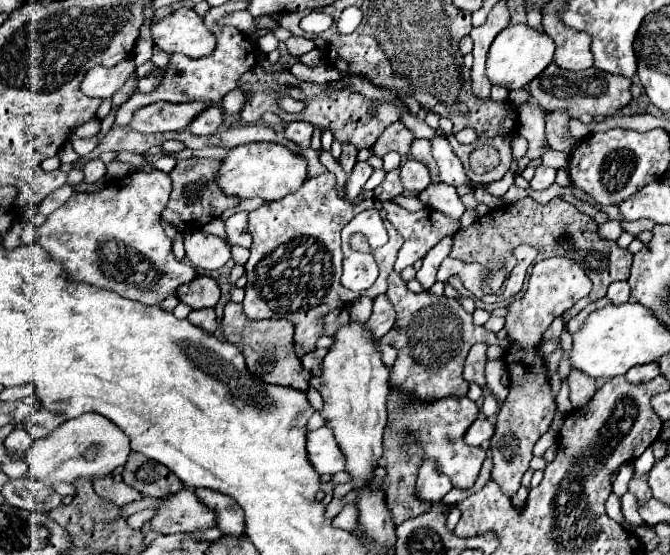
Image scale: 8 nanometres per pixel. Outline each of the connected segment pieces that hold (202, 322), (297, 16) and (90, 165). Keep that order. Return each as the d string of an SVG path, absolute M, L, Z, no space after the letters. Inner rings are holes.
M198 309L198 311L192 311L188 315L188 321L194 323L196 327L208 331L208 333L214 333L216 331L216 313L214 313L214 309Z
M296 11L296 13L282 13L280 15L280 19L278 19L278 23L280 23L280 27L284 27L284 29L288 29L288 31L292 31L292 35L300 35L300 19L306 15L308 11Z
M92 159L84 165L84 175L86 175L84 177L86 183L96 183L106 175L106 165L102 163L102 159Z

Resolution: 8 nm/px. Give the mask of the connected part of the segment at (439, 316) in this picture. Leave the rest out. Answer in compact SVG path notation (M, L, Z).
M392 271L388 277L386 297L394 305L396 323L382 337L382 343L392 345L398 351L394 365L390 367L390 381L396 389L408 391L422 401L436 401L442 397L464 397L468 393L468 383L462 377L464 359L470 347L478 341L488 345L508 347L510 339L498 339L494 333L472 323L472 315L466 313L456 299L438 295L414 295L408 291L406 281Z

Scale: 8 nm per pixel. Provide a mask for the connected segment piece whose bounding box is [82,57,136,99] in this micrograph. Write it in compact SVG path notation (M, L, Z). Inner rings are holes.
M126 59L114 67L94 67L86 73L82 81L82 93L88 97L102 97L110 99L126 79L130 79L136 73L134 59Z

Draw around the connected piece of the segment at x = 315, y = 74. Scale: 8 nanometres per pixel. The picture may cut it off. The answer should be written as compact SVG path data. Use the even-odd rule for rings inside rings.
M298 62L290 68L290 72L301 80L316 84L330 83L332 81L337 81L340 78L338 70L328 63L323 63L318 67L310 68L305 67Z

